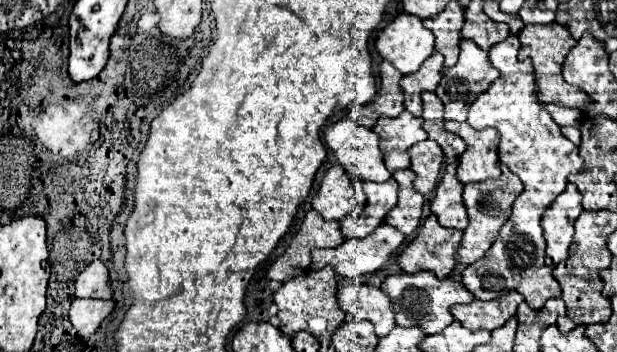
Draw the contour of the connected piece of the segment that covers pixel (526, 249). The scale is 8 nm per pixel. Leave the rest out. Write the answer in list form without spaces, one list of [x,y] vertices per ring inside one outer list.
[[[508,36],[508,40],[496,44],[490,48],[490,62],[494,68],[498,68],[500,72],[500,78],[494,80],[494,84],[478,96],[478,100],[470,106],[470,112],[468,112],[468,124],[474,126],[474,128],[496,128],[498,134],[500,134],[500,142],[498,142],[498,156],[500,156],[500,162],[504,162],[524,184],[524,192],[516,198],[514,206],[512,206],[512,216],[508,220],[508,224],[502,226],[496,242],[492,244],[492,248],[484,254],[482,260],[478,260],[476,264],[472,266],[466,266],[464,272],[462,272],[462,282],[464,286],[478,298],[478,300],[494,300],[494,298],[500,298],[502,294],[508,294],[510,290],[516,290],[524,296],[526,304],[532,308],[532,310],[542,310],[546,300],[550,298],[560,298],[562,290],[560,290],[560,284],[554,280],[552,276],[552,266],[546,266],[544,262],[544,248],[546,248],[546,242],[544,242],[544,236],[542,236],[542,226],[540,226],[540,218],[542,218],[542,212],[554,202],[554,198],[564,192],[566,184],[568,184],[568,174],[576,174],[582,170],[582,158],[578,154],[578,146],[572,144],[568,138],[562,136],[560,132],[560,126],[550,118],[550,114],[546,112],[544,104],[540,104],[536,100],[536,82],[534,82],[534,68],[532,68],[532,62],[530,60],[524,60],[520,62],[516,58],[518,54],[518,48],[520,48],[520,42],[518,42],[518,36]]]

